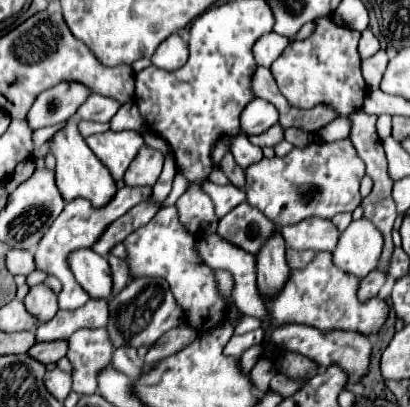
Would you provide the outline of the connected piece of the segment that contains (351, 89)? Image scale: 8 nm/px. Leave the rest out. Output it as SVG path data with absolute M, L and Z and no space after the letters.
M330 17L316 19L314 23L316 29L310 33L310 37L290 43L270 67L282 95L290 101L290 105L300 109L312 109L324 103L332 106L340 115L360 111L368 93L368 85L360 71L360 33L334 23Z

